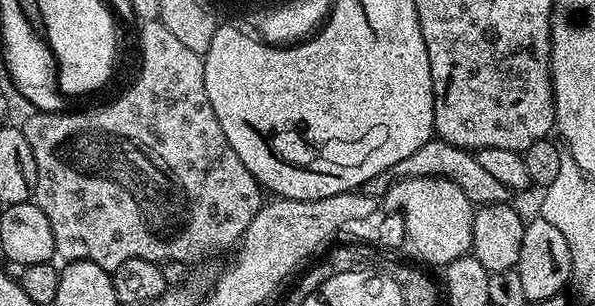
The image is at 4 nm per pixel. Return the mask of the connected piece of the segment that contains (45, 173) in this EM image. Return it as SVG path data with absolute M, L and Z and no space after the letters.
M159 20L145 22L139 28L140 75L137 76L136 83L117 102L110 103L101 114L95 114L92 110L86 111L85 114L35 112L22 122L26 144L30 144L30 152L34 152L34 164L38 168L34 201L38 208L42 208L42 212L46 212L46 220L50 220L50 232L54 232L54 248L61 259L64 257L65 263L90 260L98 264L98 268L109 272L126 264L126 260L135 258L157 264L166 261L194 264L226 249L227 246L235 247L262 205L260 183L246 168L246 164L238 160L238 152L230 148L222 132L222 124L218 124L218 116L214 116L214 108L210 108L210 96L206 96L203 57L190 52L190 48L185 48Z

